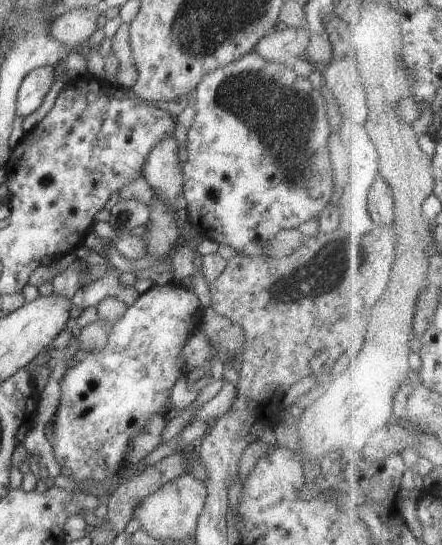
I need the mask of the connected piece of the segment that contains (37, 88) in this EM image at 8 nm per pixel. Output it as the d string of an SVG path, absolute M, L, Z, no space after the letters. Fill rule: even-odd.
M46 65L34 69L26 75L20 84L16 99L16 118L24 119L36 111L50 87L54 84L54 66Z

